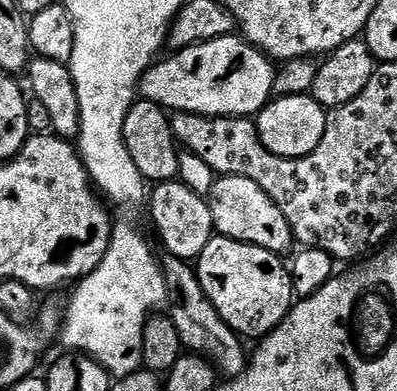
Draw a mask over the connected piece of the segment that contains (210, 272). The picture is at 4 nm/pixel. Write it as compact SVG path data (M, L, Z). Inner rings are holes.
M212 236L209 244L205 244L205 248L199 254L193 269L205 296L212 302L221 320L244 339L262 340L266 338L268 332L278 328L293 305L291 275L283 261L280 255L269 252L265 248L257 248L253 244L245 244L232 238Z

